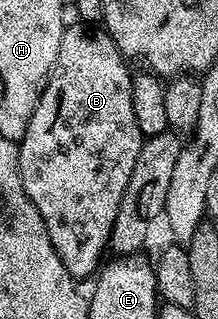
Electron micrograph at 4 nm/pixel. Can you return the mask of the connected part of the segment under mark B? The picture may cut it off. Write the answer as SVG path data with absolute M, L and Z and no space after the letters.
M82 22L64 27L55 68L25 138L18 141L21 186L37 206L65 270L76 278L94 277L103 251L108 251L121 198L145 139L133 114L133 72L127 67L106 28Z

